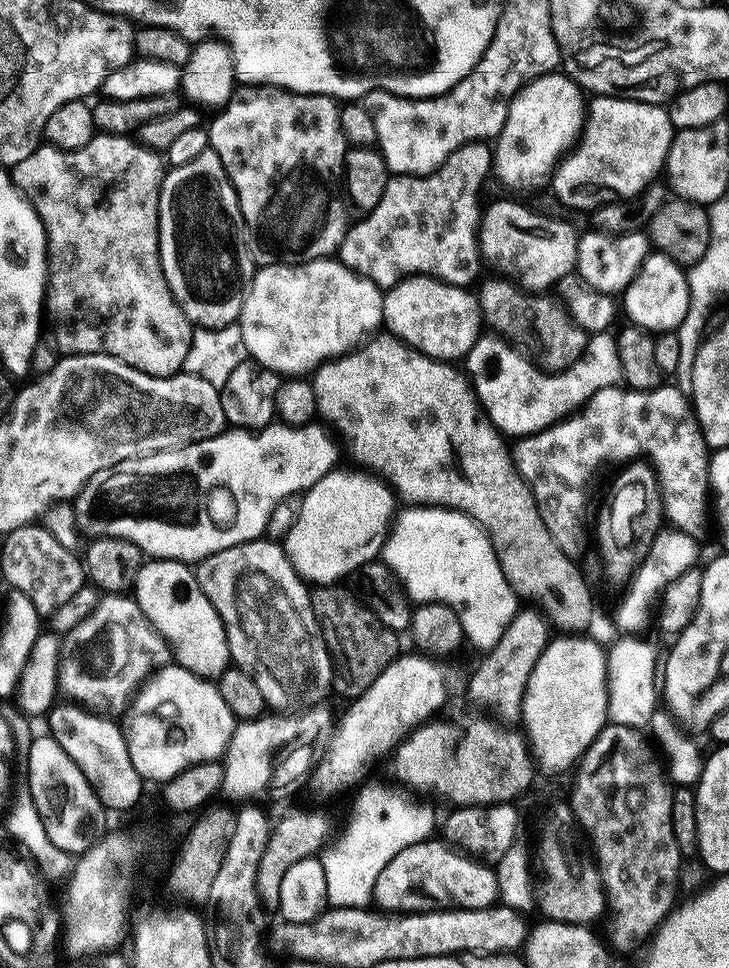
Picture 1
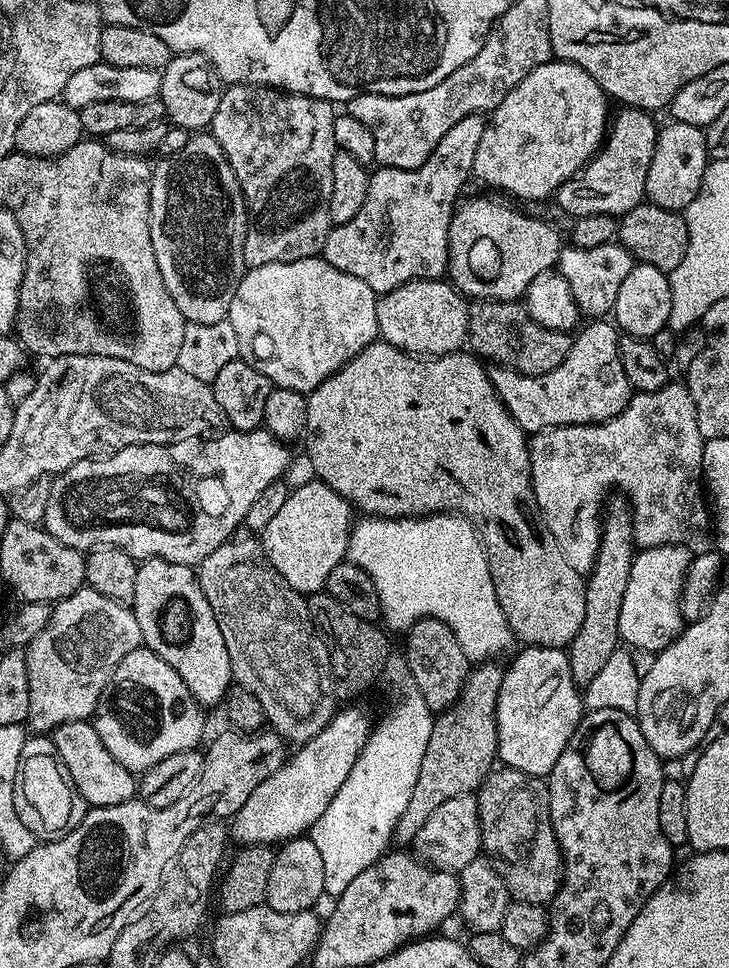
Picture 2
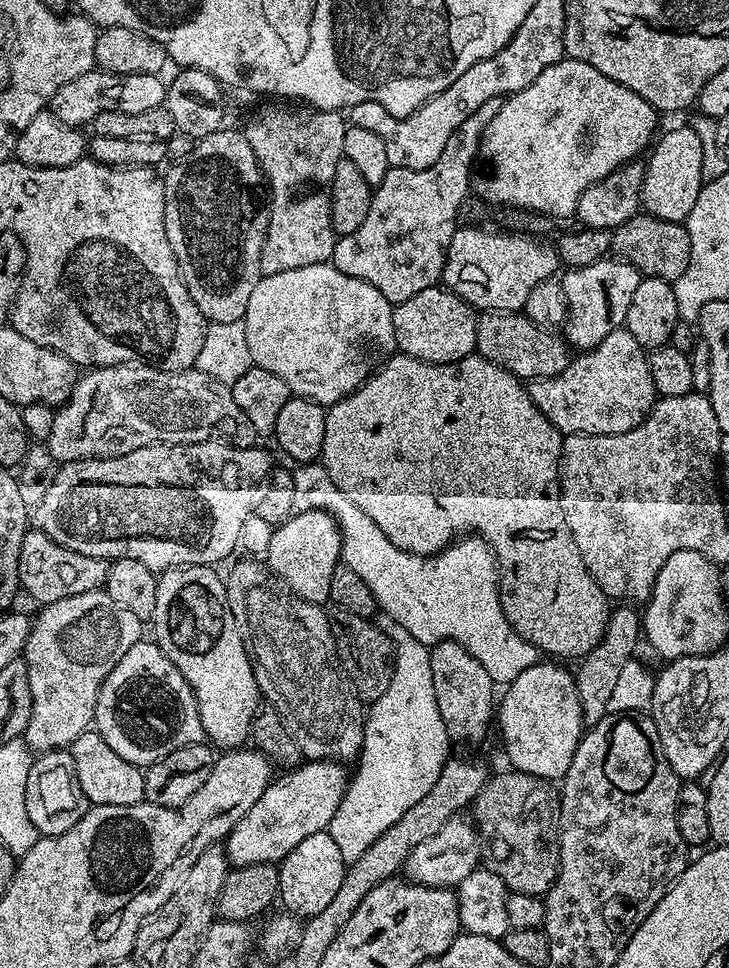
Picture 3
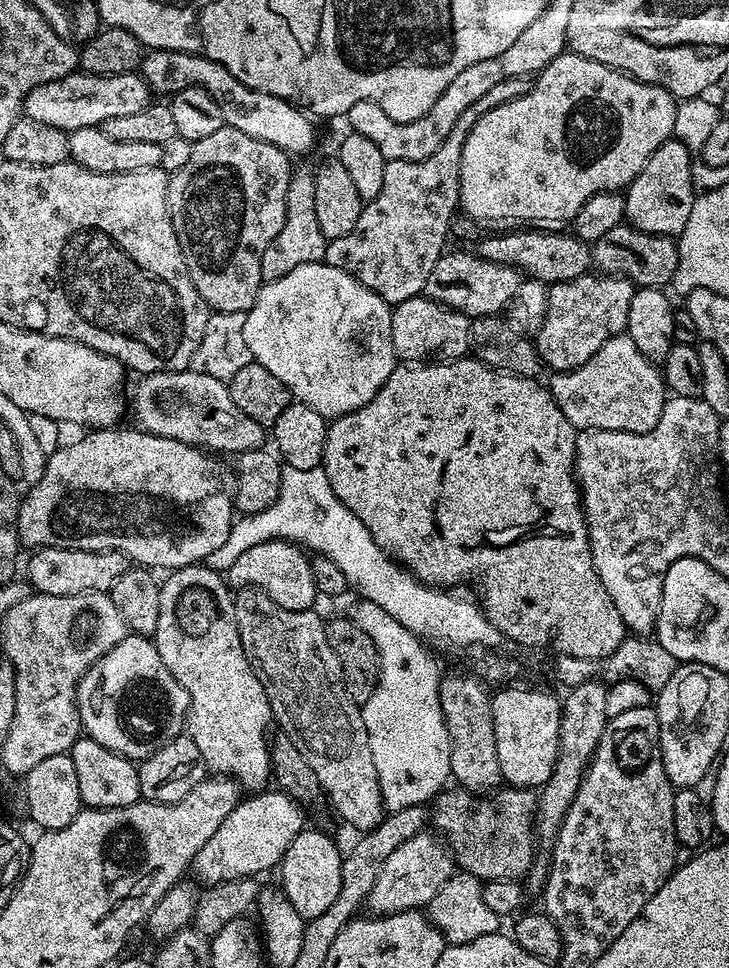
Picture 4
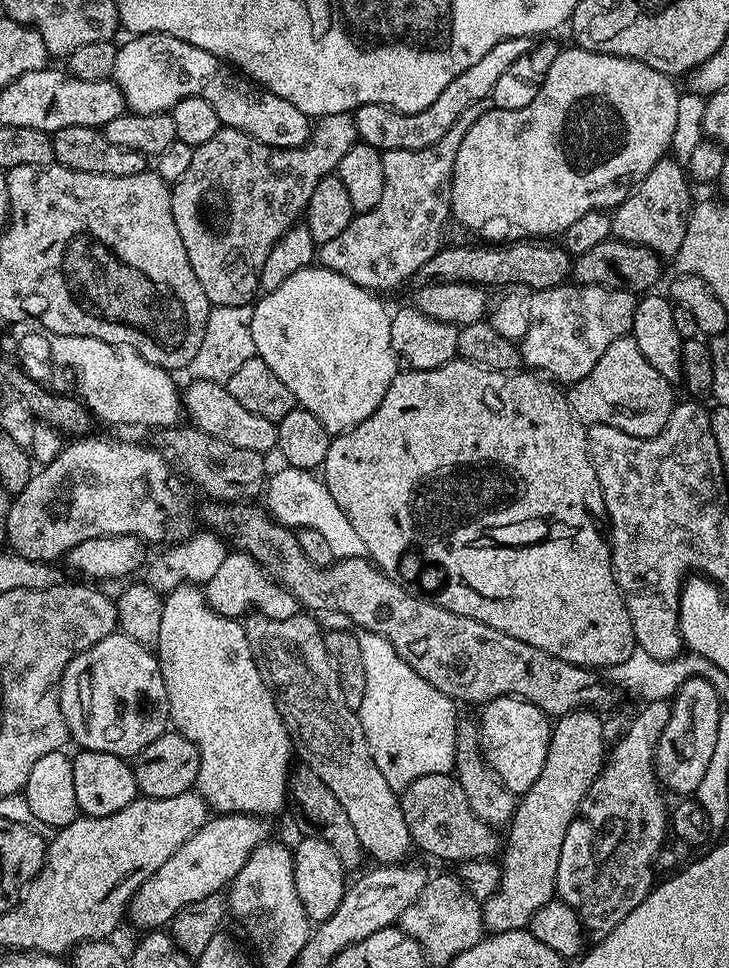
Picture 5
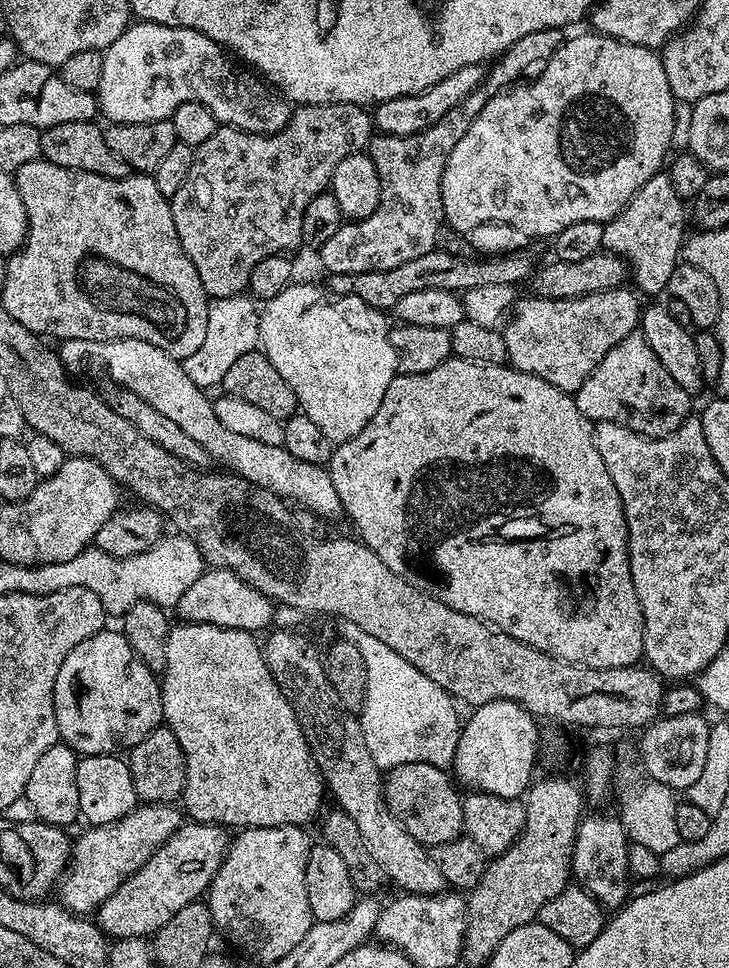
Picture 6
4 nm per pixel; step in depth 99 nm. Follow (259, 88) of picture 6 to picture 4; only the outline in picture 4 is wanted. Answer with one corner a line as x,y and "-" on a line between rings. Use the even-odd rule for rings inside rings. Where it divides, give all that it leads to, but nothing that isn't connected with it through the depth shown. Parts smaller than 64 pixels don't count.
152,50
143,57
142,75
153,93
161,92
164,98
186,90
201,88
218,102
218,110
222,110
225,125
234,130
242,130
242,134
250,134
250,138
258,138
262,142
270,142
270,146
278,146
289,157
297,158
303,152
311,150
316,138
316,128
311,124
309,113
297,106
293,101
283,100
274,94
266,94
238,82
230,70
226,70
218,62
207,60
204,56
194,56
189,52
161,52

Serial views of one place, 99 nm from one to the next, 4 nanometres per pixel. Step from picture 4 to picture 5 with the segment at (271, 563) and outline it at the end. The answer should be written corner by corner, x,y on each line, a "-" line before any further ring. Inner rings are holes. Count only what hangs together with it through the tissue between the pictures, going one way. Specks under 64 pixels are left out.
229,551
222,566
218,566
218,571
214,573
214,578
203,585
202,591
210,607
223,616
244,618
253,612
266,618
281,620
294,618
302,612
294,594
290,594
278,581
273,580
260,563
245,552

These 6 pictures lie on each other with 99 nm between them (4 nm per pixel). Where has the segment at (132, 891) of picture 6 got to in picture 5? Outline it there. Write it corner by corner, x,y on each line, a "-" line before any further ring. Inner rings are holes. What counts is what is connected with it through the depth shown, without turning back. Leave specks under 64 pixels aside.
246,814
213,815
170,858
170,862
162,862
146,882
132,895
128,903
127,919
133,920
140,930
160,930
171,925
172,920
190,902
198,902
201,898
223,893
233,878
246,866
246,858
259,844
269,839
267,819

